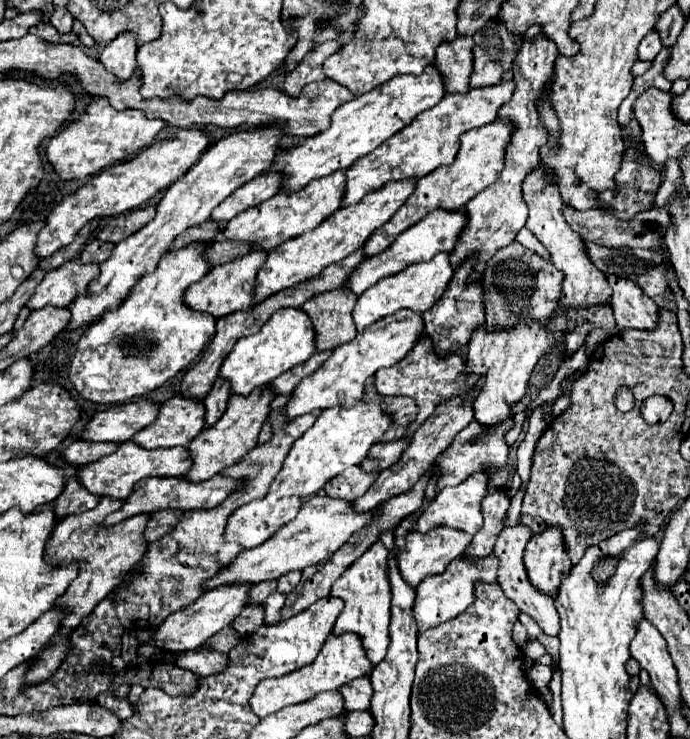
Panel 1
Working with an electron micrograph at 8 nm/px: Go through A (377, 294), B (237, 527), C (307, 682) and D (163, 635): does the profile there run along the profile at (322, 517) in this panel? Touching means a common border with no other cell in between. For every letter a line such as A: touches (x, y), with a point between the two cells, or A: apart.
A: apart
B: touches (278, 529)
C: apart
D: touches (230, 582)

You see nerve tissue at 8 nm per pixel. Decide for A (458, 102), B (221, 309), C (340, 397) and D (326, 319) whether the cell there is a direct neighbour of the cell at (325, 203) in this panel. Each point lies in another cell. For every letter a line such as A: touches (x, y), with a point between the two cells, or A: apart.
A: touches (345, 187)
B: touches (261, 249)
C: apart
D: apart

